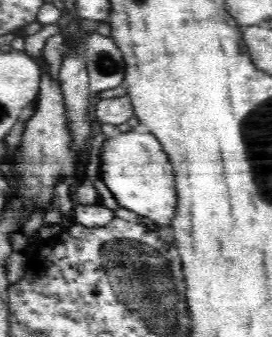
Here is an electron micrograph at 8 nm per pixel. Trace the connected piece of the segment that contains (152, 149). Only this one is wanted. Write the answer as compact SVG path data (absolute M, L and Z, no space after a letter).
M137 129L105 140L102 147L101 171L103 181L115 194L115 200L133 210L136 214L145 214L162 227L172 223L177 208L177 194L174 166L162 143L146 129Z

